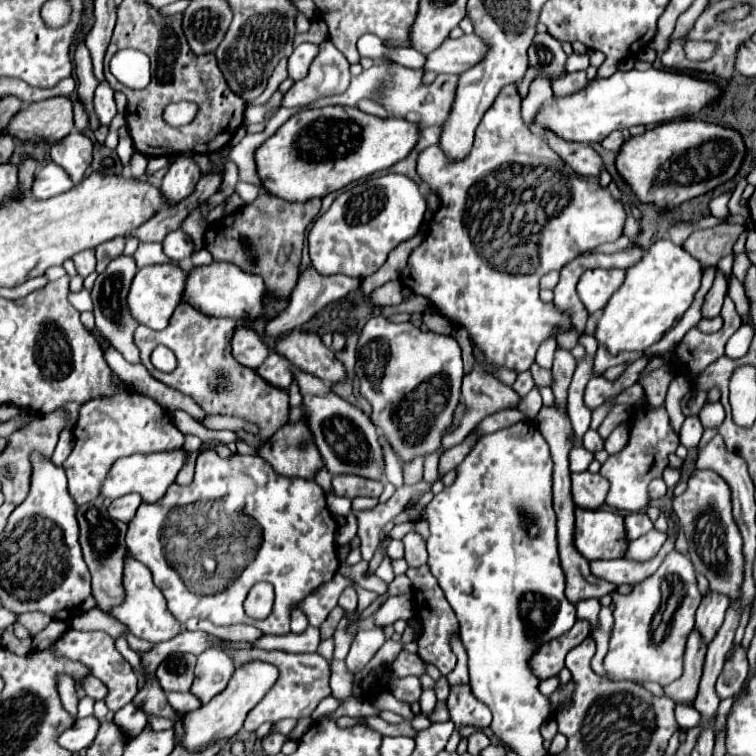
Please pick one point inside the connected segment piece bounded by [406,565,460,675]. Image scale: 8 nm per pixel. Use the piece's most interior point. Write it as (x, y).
(439, 624)

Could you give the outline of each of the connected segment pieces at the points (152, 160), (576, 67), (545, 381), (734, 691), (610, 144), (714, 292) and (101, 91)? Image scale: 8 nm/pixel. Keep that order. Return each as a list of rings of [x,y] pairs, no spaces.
[[[150,157],[146,168],[146,173],[141,177],[142,181],[147,180],[147,174],[150,176],[152,173],[170,165],[167,157]]]
[[[572,53],[566,61],[566,71],[582,71],[586,67],[590,66],[590,60],[588,54]]]
[[[534,363],[534,365],[530,367],[530,371],[532,371],[532,377],[534,377],[534,383],[536,383],[536,385],[550,385],[550,383],[552,383],[550,371],[548,371],[548,369],[542,369],[538,363]]]
[[[742,647],[734,649],[734,655],[730,661],[724,663],[724,669],[716,681],[716,693],[720,699],[726,699],[730,695],[738,695],[744,679],[748,675],[748,661],[746,651]]]
[[[614,131],[614,133],[610,133],[604,141],[602,141],[602,147],[604,149],[608,149],[608,151],[620,151],[622,149],[622,145],[624,145],[624,135],[622,135],[622,131]]]
[[[716,271],[716,281],[714,281],[712,289],[708,291],[708,295],[704,297],[704,303],[702,303],[702,317],[704,319],[714,319],[720,315],[726,291],[728,291],[728,283],[726,283],[724,273]]]
[[[102,81],[102,83],[96,87],[94,109],[96,109],[98,121],[100,121],[102,125],[110,125],[112,117],[116,115],[116,101],[114,101],[114,89],[110,87],[108,81]]]

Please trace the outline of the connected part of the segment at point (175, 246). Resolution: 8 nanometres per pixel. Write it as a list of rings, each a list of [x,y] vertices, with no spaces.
[[[174,231],[166,235],[166,239],[162,241],[162,249],[164,249],[164,255],[170,257],[172,261],[182,261],[192,255],[194,247],[192,247],[192,241],[188,241],[188,237],[182,231]]]

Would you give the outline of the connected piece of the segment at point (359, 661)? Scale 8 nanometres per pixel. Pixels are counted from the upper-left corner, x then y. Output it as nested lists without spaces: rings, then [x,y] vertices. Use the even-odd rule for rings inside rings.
[[[372,627],[368,631],[360,631],[356,639],[352,641],[350,653],[346,657],[346,665],[352,673],[362,671],[368,661],[380,651],[380,647],[386,643],[386,635],[380,627]]]

